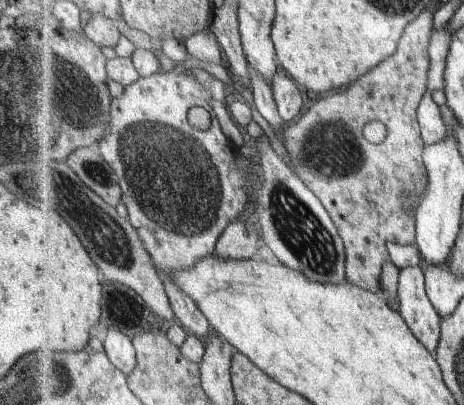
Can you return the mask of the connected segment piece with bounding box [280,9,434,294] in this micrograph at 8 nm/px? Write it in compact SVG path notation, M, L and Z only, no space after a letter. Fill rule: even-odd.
M424 10L413 22L408 24L408 28L405 29L404 36L401 37L400 44L398 45L397 52L390 56L387 60L384 60L380 65L377 65L375 69L369 71L364 77L361 77L359 81L353 83L350 86L351 92L346 90L341 90L341 93L332 95L327 99L317 101L298 122L287 126L280 135L280 141L286 149L288 154L289 162L288 165L291 170L316 194L316 197L323 203L323 206L329 211L333 222L336 224L340 235L346 244L346 280L349 281L353 286L361 287L374 293L381 294L381 268L387 265L388 262L393 262L393 255L389 252L389 244L397 246L413 246L417 242L416 237L416 210L420 205L420 202L425 196L425 192L429 186L428 170L426 164L424 163L424 148L426 147L426 142L422 138L422 128L420 127L419 108L420 104L424 100L424 96L429 91L428 90L428 76L429 71L432 66L432 58L430 57L429 45L432 42L432 32L433 32L433 10ZM373 120L387 120L385 126L387 127L387 135L384 141L380 144L373 144L365 138L365 126ZM406 194L418 194L419 201L418 205L411 211L411 213L404 213L403 204L405 202L403 199Z

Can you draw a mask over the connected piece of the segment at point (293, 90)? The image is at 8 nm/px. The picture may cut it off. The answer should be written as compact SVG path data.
M281 68L275 75L272 89L280 115L287 122L295 120L305 106L305 98L301 94L301 88L297 86L297 81L285 69Z

